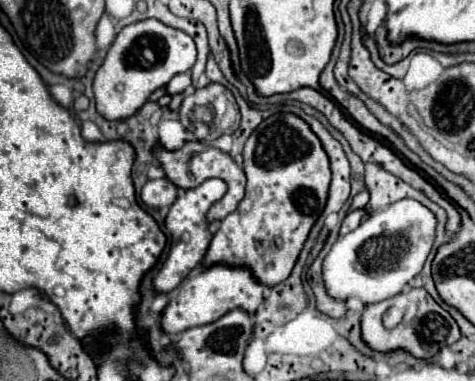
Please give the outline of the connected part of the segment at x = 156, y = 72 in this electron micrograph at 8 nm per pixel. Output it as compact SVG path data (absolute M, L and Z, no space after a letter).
M143 19L123 27L93 79L97 111L109 121L121 121L135 115L155 89L165 87L173 75L189 71L195 65L195 59L197 49L193 39L157 19Z

